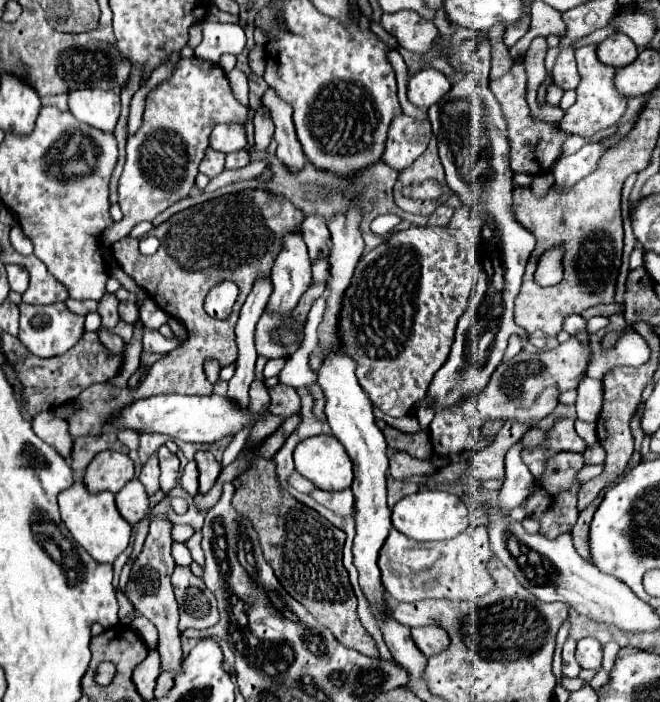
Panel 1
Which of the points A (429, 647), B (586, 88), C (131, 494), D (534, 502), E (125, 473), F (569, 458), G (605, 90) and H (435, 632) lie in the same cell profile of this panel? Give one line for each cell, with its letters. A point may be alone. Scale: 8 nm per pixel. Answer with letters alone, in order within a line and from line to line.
A H
B G
C
D F
E

